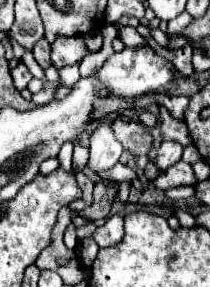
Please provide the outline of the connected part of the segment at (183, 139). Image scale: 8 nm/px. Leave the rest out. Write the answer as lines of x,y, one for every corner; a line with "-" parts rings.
161,105
159,109
161,109
159,117
161,117
161,125
163,125
163,133
161,133
161,137
163,137
163,139
169,139
169,141
171,141
171,139
173,139
173,141
179,141
183,147
187,147
187,145
191,143
187,125
185,125
183,121
173,119
171,113
169,113
163,105

